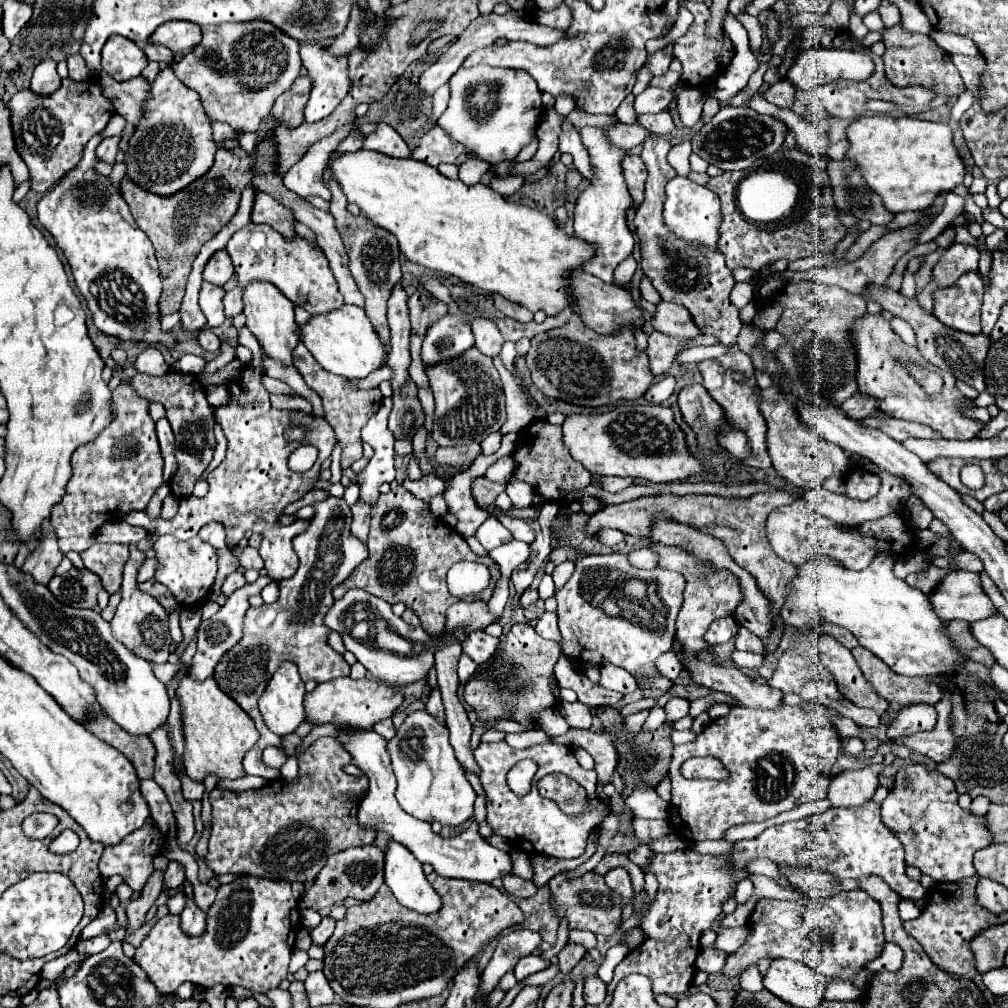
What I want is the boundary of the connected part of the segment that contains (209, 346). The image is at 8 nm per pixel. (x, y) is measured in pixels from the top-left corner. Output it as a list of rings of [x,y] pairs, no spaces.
[[[199,331],[199,345],[205,349],[205,351],[209,351],[209,353],[217,353],[219,351],[219,347],[221,347],[221,341],[219,341],[219,337],[213,333],[213,331]]]

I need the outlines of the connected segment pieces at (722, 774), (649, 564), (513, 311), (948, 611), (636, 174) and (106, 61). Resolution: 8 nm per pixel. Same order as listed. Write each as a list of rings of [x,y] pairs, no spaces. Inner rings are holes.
[[[711,756],[695,757],[683,763],[683,777],[687,779],[727,779],[727,769],[719,759]]]
[[[649,547],[647,549],[635,549],[635,551],[627,553],[627,561],[637,569],[655,569],[657,555]]]
[[[493,295],[493,301],[495,301],[495,307],[497,307],[505,317],[511,317],[511,319],[523,321],[523,323],[533,319],[533,313],[531,313],[527,307],[519,305],[519,303],[513,303],[513,301],[505,299],[503,295]]]
[[[949,571],[929,593],[935,615],[943,621],[979,621],[997,613],[991,599],[983,593],[979,577],[971,571]]]
[[[625,153],[621,159],[621,169],[623,169],[623,177],[627,183],[627,189],[631,193],[631,197],[641,203],[643,201],[643,187],[645,187],[645,179],[647,179],[647,169],[645,163],[639,155],[631,155]]]
[[[111,35],[107,39],[101,57],[103,71],[115,81],[129,81],[133,77],[139,77],[147,67],[147,57],[143,55],[141,47],[137,43],[131,43],[131,39],[123,39],[119,35]]]

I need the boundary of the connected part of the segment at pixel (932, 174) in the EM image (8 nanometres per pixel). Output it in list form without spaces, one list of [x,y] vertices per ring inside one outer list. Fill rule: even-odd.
[[[863,115],[847,127],[847,139],[847,159],[857,165],[867,187],[881,197],[891,213],[923,211],[937,193],[951,191],[963,183],[965,165],[957,155],[947,123],[931,123],[907,115]]]

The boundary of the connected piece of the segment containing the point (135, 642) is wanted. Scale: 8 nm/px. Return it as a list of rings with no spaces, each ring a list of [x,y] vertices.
[[[131,543],[129,549],[131,549],[131,557],[125,565],[123,585],[121,585],[123,599],[111,619],[111,631],[113,631],[113,637],[119,639],[123,645],[127,645],[131,651],[135,651],[135,655],[139,655],[143,659],[151,659],[155,663],[165,663],[169,657],[169,645],[171,645],[169,613],[161,607],[161,603],[153,595],[147,595],[139,589],[137,573],[147,557],[141,549],[137,549],[137,543]]]

